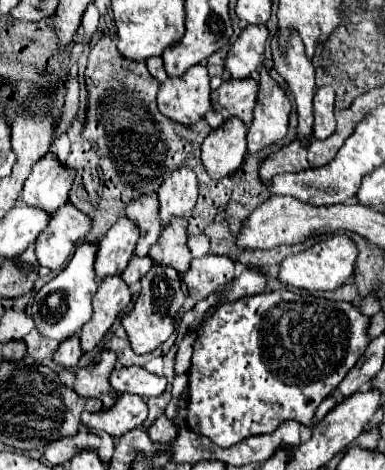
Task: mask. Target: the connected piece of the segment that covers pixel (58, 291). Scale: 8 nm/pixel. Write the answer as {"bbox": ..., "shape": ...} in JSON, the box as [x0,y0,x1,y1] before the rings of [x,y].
{"bbox":[32,243,98,343],"shape":[[[80,243],[76,247],[74,257],[70,263],[60,271],[54,279],[42,285],[42,289],[34,297],[32,305],[32,317],[36,321],[36,327],[42,337],[46,339],[56,339],[58,343],[74,335],[82,325],[90,319],[92,313],[92,297],[98,289],[96,285],[96,275],[94,275],[94,255],[96,255],[98,245],[96,243]]]}

